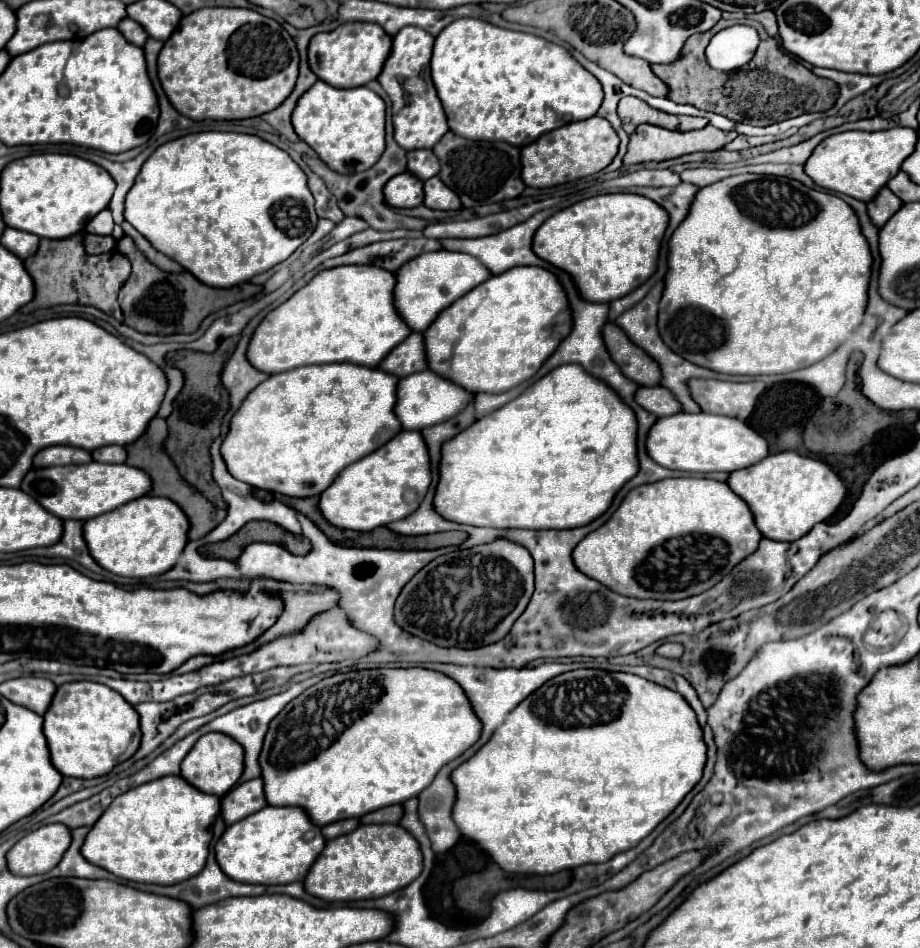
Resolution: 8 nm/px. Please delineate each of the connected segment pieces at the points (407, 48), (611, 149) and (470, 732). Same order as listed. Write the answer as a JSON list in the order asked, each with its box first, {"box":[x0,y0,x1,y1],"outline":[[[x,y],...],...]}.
[{"box":[377,28,449,151],"outline":[[[401,28],[393,36],[391,52],[389,52],[389,56],[383,64],[383,70],[377,78],[393,104],[391,110],[393,110],[395,140],[406,151],[421,148],[431,149],[449,130],[445,112],[441,108],[441,100],[437,98],[437,92],[435,92],[431,76],[429,76],[429,60],[431,60],[433,40],[435,38],[429,32],[423,32],[421,28]]]},{"box":[521,116,619,188],"outline":[[[591,116],[587,120],[565,124],[543,134],[533,144],[521,148],[521,180],[525,182],[525,186],[531,188],[551,188],[571,180],[579,180],[609,166],[617,154],[617,146],[619,138],[605,118]]]},{"box":[259,666,483,826],"outline":[[[421,666],[369,668],[369,670],[351,670],[345,674],[337,672],[329,678],[323,678],[315,686],[307,688],[303,694],[299,694],[295,700],[291,700],[283,708],[283,712],[279,712],[279,716],[275,716],[275,720],[271,720],[269,732],[265,736],[263,752],[259,758],[261,770],[263,770],[261,778],[265,782],[265,796],[271,806],[301,806],[309,814],[313,824],[317,824],[317,826],[325,826],[335,820],[345,820],[345,818],[355,818],[355,816],[361,818],[367,812],[373,812],[373,810],[379,810],[379,808],[391,806],[391,804],[403,804],[405,800],[419,796],[419,792],[423,788],[427,788],[427,784],[431,784],[431,780],[435,780],[435,774],[447,762],[461,756],[467,748],[471,748],[481,738],[481,730],[483,730],[483,722],[471,708],[471,702],[467,700],[467,694],[463,692],[463,688],[459,688],[459,684],[453,678],[443,676],[441,672],[427,670]]]}]

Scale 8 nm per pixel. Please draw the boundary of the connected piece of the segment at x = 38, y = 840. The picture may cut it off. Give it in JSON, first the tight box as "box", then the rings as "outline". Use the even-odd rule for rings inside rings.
{"box":[7,824,71,876],"outline":[[[47,824],[21,838],[7,854],[11,872],[19,876],[45,874],[53,870],[71,844],[71,830],[65,824]]]}

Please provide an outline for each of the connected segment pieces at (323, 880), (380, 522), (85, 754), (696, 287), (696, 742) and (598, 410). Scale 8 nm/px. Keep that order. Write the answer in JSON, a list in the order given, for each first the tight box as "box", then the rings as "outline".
[{"box":[305,824,423,902],"outline":[[[361,824],[351,834],[327,840],[325,850],[319,854],[311,872],[305,876],[305,890],[317,898],[327,902],[351,902],[351,900],[367,900],[387,896],[395,890],[411,884],[423,870],[423,854],[419,842],[399,824]]]},{"box":[319,430,431,532],"outline":[[[401,430],[383,448],[347,466],[347,470],[339,474],[339,480],[335,480],[335,484],[323,492],[319,508],[333,526],[367,532],[413,514],[423,502],[429,486],[431,462],[425,440],[421,432]]]},{"box":[43,682,141,778],"outline":[[[67,682],[61,684],[43,716],[43,734],[49,744],[51,760],[63,776],[73,778],[97,778],[113,770],[115,764],[131,758],[141,742],[139,736],[139,714],[131,704],[127,704],[115,690],[97,682]]]},{"box":[659,174,873,376],"outline":[[[759,174],[731,176],[697,192],[687,218],[681,222],[681,226],[675,230],[669,242],[669,272],[665,276],[665,292],[659,302],[659,332],[663,336],[663,342],[673,352],[677,352],[679,356],[697,366],[715,372],[747,374],[747,376],[795,372],[811,364],[817,364],[819,360],[833,354],[839,348],[839,344],[861,324],[867,312],[871,264],[873,256],[869,250],[869,242],[861,232],[859,218],[855,216],[853,208],[839,196],[807,188],[805,184],[791,178],[759,176]]]},{"box":[453,668,707,876],"outline":[[[595,668],[571,670],[551,678],[531,696],[527,696],[495,730],[495,736],[491,736],[491,740],[475,756],[471,756],[453,772],[455,788],[459,788],[459,804],[455,804],[455,824],[463,828],[465,836],[477,840],[505,872],[545,876],[583,864],[599,864],[611,860],[619,852],[635,848],[645,836],[649,836],[657,828],[657,824],[663,822],[701,780],[705,762],[707,746],[703,742],[703,730],[699,726],[697,714],[679,692],[627,672],[607,672]]]},{"box":[435,364,639,530],"outline":[[[565,364],[565,366],[551,370],[541,380],[537,380],[515,400],[507,402],[505,406],[491,412],[489,416],[479,418],[473,426],[469,426],[467,430],[463,430],[449,442],[445,442],[439,472],[441,472],[441,480],[435,492],[435,510],[447,520],[455,520],[461,524],[473,524],[473,526],[491,526],[491,528],[531,528],[531,530],[579,528],[599,518],[609,508],[615,494],[639,472],[637,420],[635,420],[633,410],[627,404],[623,404],[623,398],[615,390],[611,390],[607,384],[603,384],[603,380],[597,380],[589,372],[583,372],[579,364]]]}]

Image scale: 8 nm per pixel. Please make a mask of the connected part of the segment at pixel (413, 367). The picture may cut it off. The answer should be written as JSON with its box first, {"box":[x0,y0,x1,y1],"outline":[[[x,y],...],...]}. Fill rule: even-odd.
{"box":[379,332,427,378],"outline":[[[413,332],[411,336],[407,336],[407,340],[403,340],[403,344],[399,344],[397,348],[393,348],[387,354],[387,358],[379,364],[379,368],[389,374],[395,374],[397,378],[425,370],[427,368],[427,354],[425,354],[423,334]]]}

